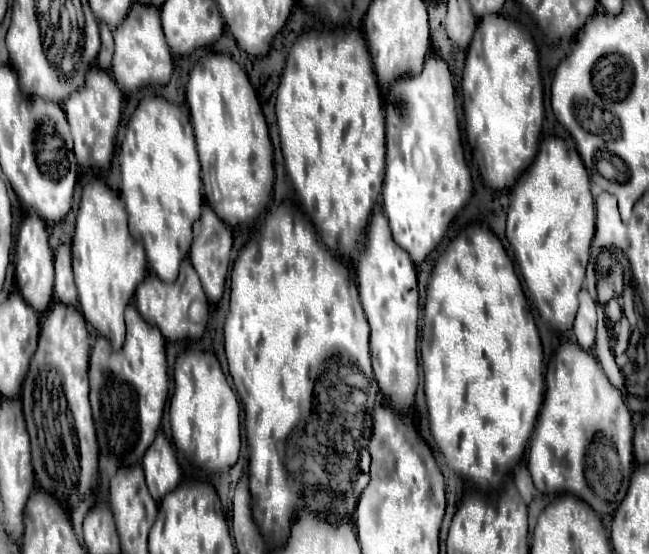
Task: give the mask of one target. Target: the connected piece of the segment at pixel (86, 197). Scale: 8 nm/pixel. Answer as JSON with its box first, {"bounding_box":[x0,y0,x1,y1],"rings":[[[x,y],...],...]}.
{"bounding_box":[73,179,147,351],"rings":[[[93,179],[89,185],[85,185],[81,195],[75,237],[73,237],[73,271],[75,271],[75,285],[79,291],[79,311],[83,313],[85,323],[91,325],[101,337],[109,339],[111,347],[119,351],[125,343],[123,313],[125,307],[131,303],[137,285],[147,275],[147,263],[145,263],[145,251],[141,251],[141,243],[133,243],[133,237],[129,235],[129,227],[125,223],[125,205],[121,203],[119,195],[113,193],[99,179]]]}

